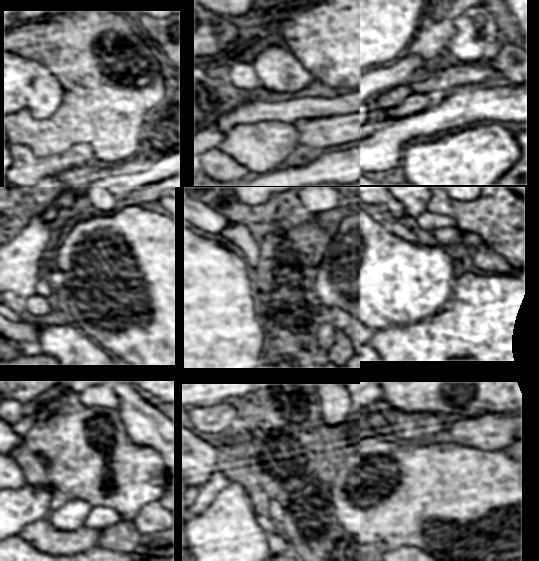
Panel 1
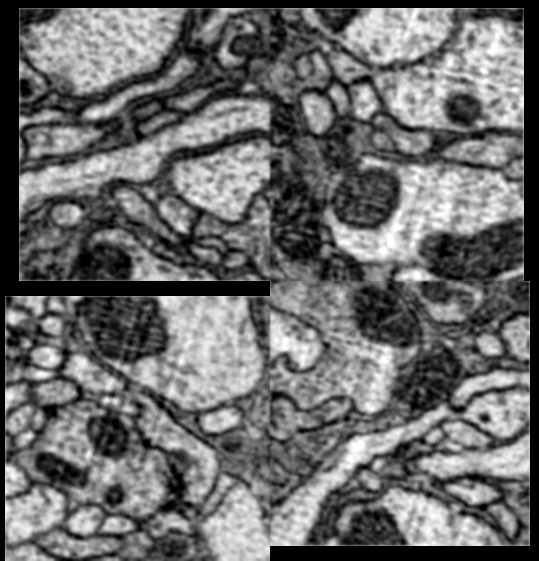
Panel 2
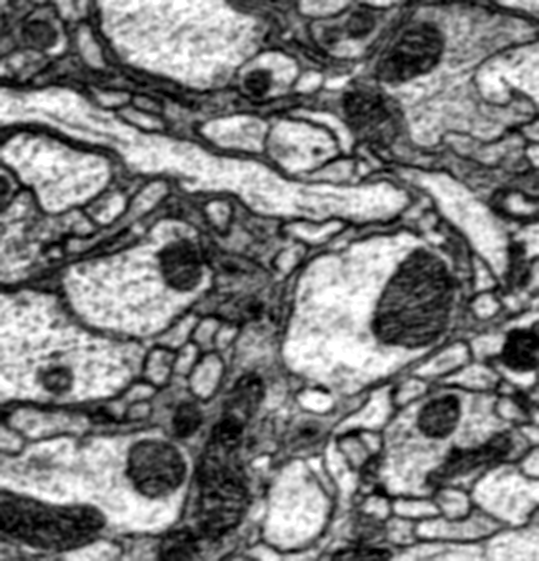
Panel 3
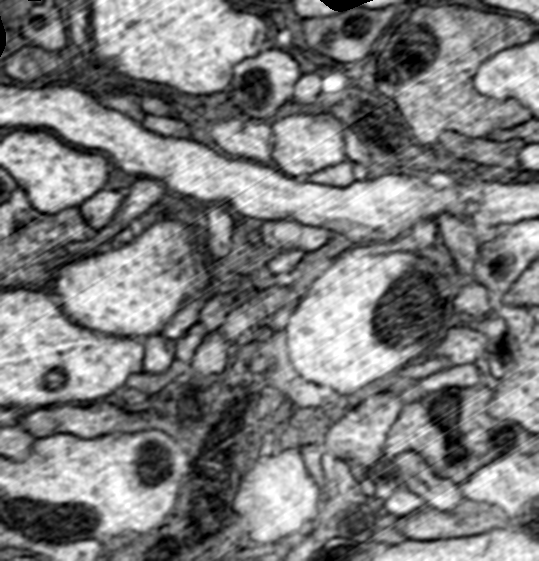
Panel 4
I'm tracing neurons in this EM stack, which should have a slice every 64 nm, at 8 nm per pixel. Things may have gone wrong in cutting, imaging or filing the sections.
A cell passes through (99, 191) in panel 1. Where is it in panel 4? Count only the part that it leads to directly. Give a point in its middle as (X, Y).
(424, 233)

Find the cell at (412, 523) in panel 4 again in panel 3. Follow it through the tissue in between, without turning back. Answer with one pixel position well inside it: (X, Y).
(476, 525)

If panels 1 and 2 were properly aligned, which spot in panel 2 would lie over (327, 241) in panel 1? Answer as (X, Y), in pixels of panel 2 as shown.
(73, 255)

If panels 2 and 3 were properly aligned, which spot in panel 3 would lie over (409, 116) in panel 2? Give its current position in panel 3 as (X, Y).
(113, 389)

